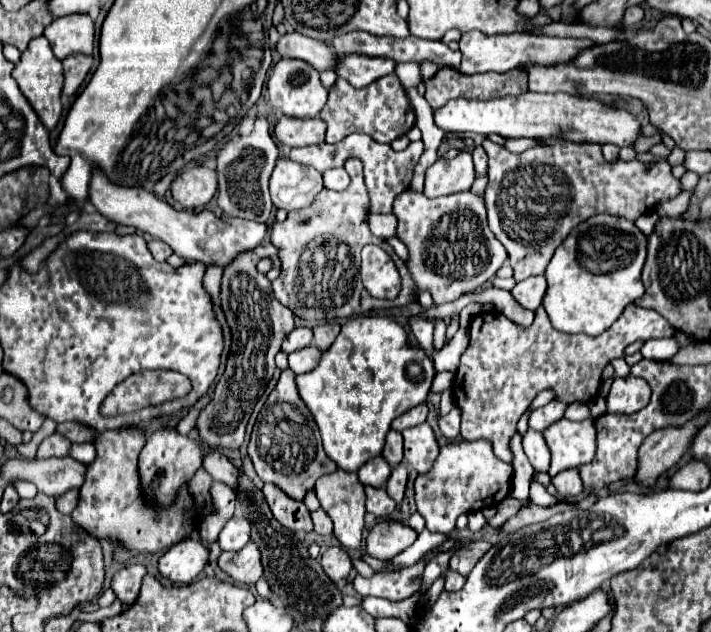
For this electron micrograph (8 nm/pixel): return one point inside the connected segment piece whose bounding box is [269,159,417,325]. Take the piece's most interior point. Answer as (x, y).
(317, 295)

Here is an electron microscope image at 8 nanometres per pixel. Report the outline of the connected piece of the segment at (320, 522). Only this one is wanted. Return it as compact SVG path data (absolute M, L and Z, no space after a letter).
M321 507L317 511L313 511L311 517L313 517L313 523L315 523L315 533L319 533L319 535L333 535L331 517Z

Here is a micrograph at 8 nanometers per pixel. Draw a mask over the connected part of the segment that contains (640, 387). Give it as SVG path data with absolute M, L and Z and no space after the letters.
M633 375L615 379L607 395L607 411L625 413L625 415L637 413L649 403L649 397L651 397L651 389L643 379Z

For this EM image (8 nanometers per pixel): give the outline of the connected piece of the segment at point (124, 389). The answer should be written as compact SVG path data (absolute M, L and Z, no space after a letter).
M139 371L115 387L101 405L101 413L131 413L149 405L177 399L191 391L191 383L177 371Z

